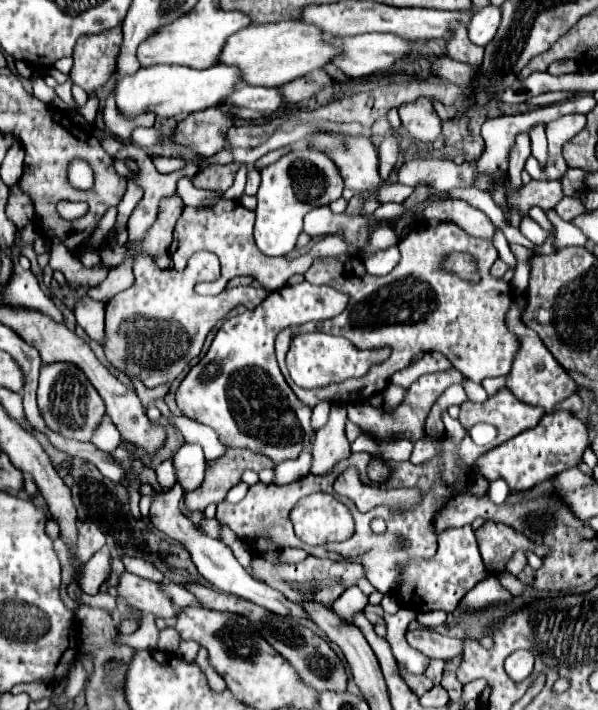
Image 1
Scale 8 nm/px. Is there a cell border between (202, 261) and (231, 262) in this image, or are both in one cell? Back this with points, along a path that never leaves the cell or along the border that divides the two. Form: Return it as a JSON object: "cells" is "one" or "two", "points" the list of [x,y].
{"cells":"two","points":[[173,269],[184,270],[188,260],[196,252],[213,252],[218,256],[221,264],[221,276],[218,280],[214,281]]}

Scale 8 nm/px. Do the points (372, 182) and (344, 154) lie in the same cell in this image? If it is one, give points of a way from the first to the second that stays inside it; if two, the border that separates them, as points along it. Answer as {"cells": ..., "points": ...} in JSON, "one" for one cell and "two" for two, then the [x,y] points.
{"cells":"one","points":[[354,168]]}

